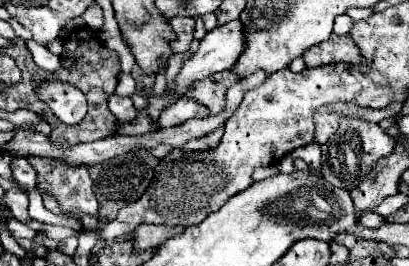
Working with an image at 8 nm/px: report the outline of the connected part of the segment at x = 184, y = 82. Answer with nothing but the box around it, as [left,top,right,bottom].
[176,21,244,95]

